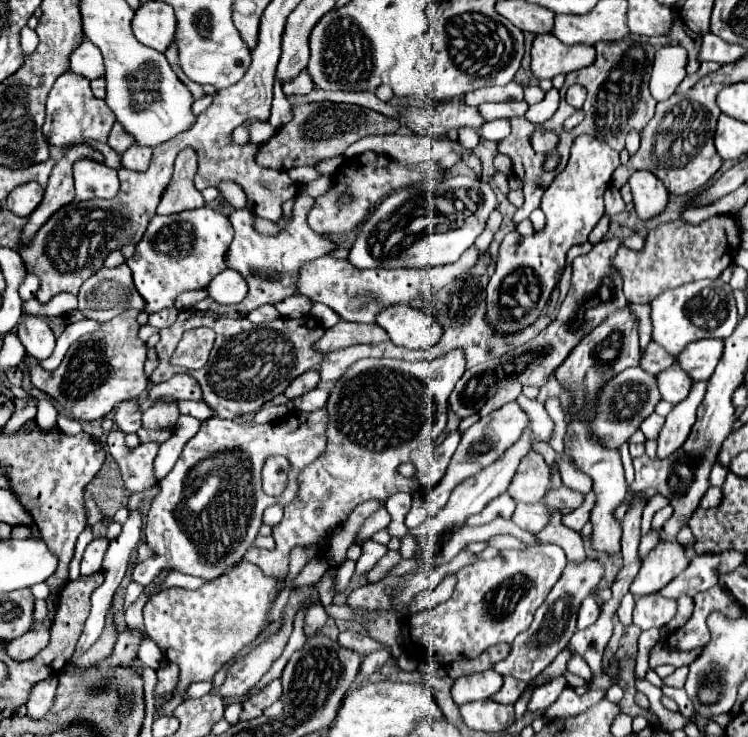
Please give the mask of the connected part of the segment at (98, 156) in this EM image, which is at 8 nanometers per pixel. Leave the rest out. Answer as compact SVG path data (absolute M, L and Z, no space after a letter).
M76 145L54 165L54 171L50 175L44 199L38 205L38 209L30 215L30 219L28 219L28 223L22 231L20 247L28 245L30 239L34 239L34 233L38 233L38 229L42 227L42 221L46 221L46 217L50 217L50 213L56 213L62 205L68 205L70 201L74 201L72 163L78 161L78 159L84 159L84 157L96 159L96 161L104 159L100 151L96 151L92 147L86 147L86 145Z

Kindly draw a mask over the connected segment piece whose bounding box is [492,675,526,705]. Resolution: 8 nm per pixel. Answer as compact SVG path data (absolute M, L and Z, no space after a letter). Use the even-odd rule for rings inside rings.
M504 677L504 685L502 689L492 697L496 703L502 703L502 705L514 705L516 699L520 697L520 693L526 689L526 683L514 679L514 677Z

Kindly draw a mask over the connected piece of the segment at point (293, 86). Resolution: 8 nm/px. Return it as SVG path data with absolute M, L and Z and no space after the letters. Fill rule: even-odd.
M302 71L292 83L288 83L288 85L282 87L284 95L288 95L288 97L290 95L308 95L312 89L314 89L312 87L312 79L310 79L310 75L306 71Z

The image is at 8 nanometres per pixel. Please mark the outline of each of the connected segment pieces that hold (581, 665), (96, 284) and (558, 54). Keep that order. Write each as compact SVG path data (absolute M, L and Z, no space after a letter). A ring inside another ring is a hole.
M578 655L570 657L570 661L568 661L568 669L570 669L572 673L580 675L580 677L582 677L582 679L586 679L586 681L592 677L592 673L590 673L590 667L586 665L584 657L578 657Z
M128 265L98 269L98 273L94 273L94 277L82 285L78 301L78 309L96 321L110 321L126 309L144 311L142 297L134 289Z
M538 35L534 39L534 45L532 45L532 73L536 79L554 79L556 75L564 75L564 73L572 73L572 71L578 71L582 67L588 67L594 63L594 57L596 57L596 51L594 47L590 45L564 45L560 43L554 35Z

